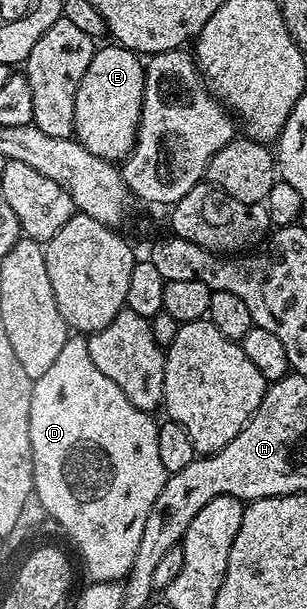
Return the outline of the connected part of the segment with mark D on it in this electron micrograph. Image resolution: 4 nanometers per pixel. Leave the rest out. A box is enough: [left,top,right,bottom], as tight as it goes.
[29,337,167,583]

